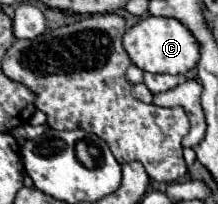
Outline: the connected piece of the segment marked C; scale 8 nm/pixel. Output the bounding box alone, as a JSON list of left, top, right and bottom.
[123,17,199,75]

